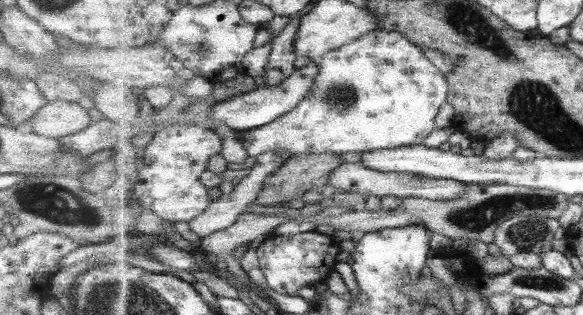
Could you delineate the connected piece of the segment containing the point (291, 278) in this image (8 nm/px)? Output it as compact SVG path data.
M316 231L293 236L273 234L259 247L260 267L265 275L266 290L297 296L297 291L302 287L323 283L328 275L335 271L341 251L339 242L335 241L333 236Z

